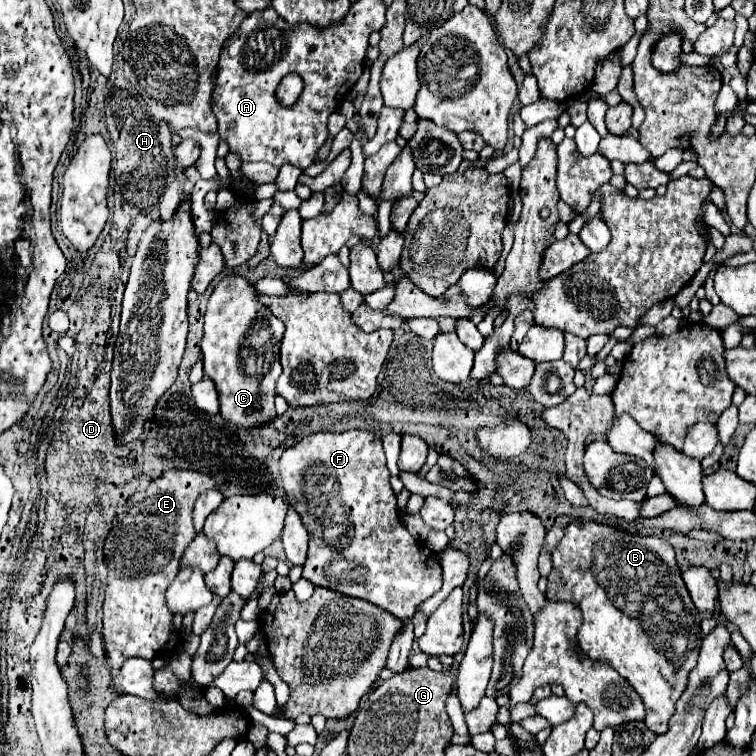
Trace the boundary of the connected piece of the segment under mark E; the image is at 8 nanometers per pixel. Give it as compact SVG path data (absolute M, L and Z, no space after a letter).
M166 471L160 479L154 479L150 487L142 493L132 495L126 505L114 517L114 525L104 541L104 557L108 565L108 585L104 597L104 643L106 653L112 665L112 673L116 673L128 657L152 659L162 653L174 653L180 643L180 635L172 631L172 615L166 609L164 593L168 585L178 575L178 561L188 547L188 543L196 537L192 511L198 495L206 489L214 487L214 479L196 471Z

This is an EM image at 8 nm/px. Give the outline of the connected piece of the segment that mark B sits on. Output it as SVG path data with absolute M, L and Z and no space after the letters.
M574 521L566 527L564 531L564 537L562 541L558 543L556 551L552 553L552 573L548 575L548 591L546 591L548 599L558 599L558 601L574 601L576 605L580 605L582 609L582 615L584 615L584 623L582 627L578 629L578 645L584 653L590 655L592 661L606 661L610 663L622 677L626 677L630 681L630 685L634 687L634 691L642 697L644 701L644 707L646 707L646 727L654 733L666 733L666 723L668 719L672 717L672 711L674 711L674 705L672 705L672 683L664 677L664 675L688 675L694 665L696 665L696 659L698 659L698 647L700 647L700 641L702 641L702 631L700 631L700 613L696 611L690 595L688 595L688 589L682 581L682 575L680 575L680 569L676 565L676 557L674 557L674 549L670 543L666 543L664 539L658 539L658 537L640 537L640 535L630 535L630 533L624 533L616 527L610 527L606 523L596 523L596 521Z

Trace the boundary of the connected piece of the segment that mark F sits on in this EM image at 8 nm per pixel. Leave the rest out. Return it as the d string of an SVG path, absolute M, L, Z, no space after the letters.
M362 429L312 433L284 451L280 475L288 503L300 513L310 535L304 579L370 601L398 619L412 617L416 607L442 587L436 553L418 547L400 523L378 435Z

